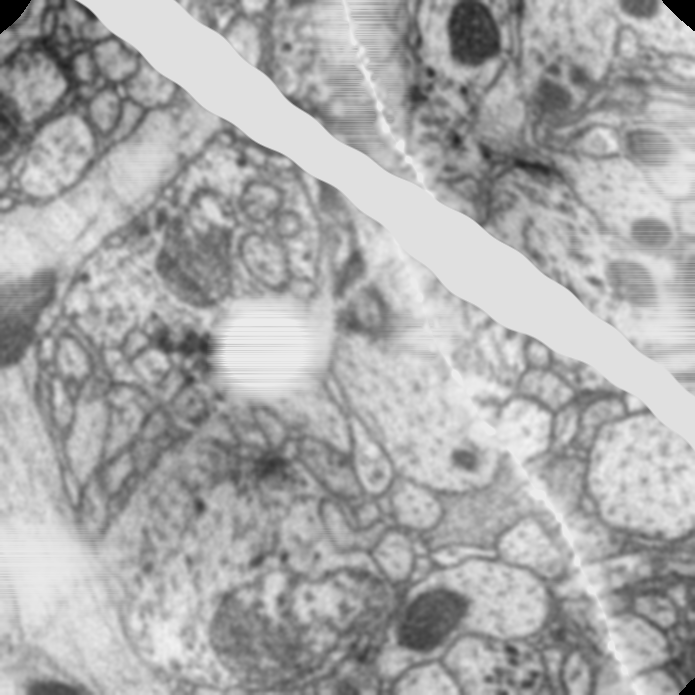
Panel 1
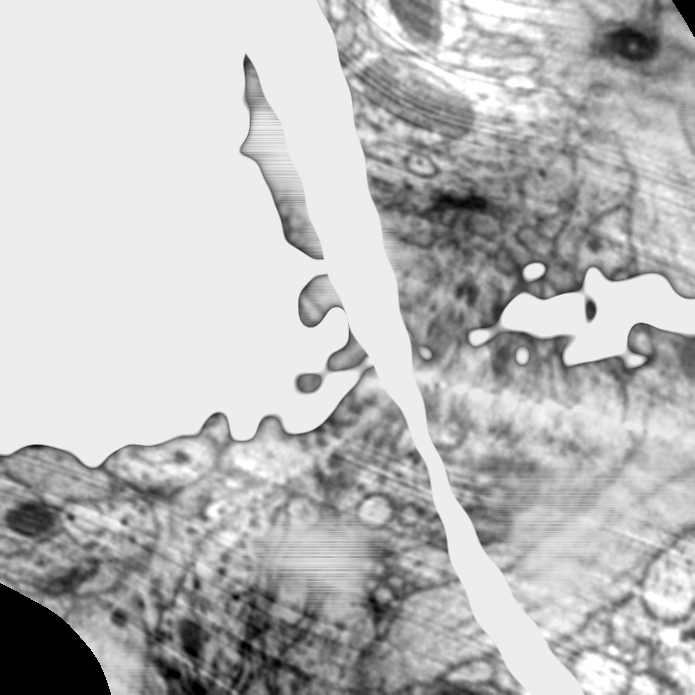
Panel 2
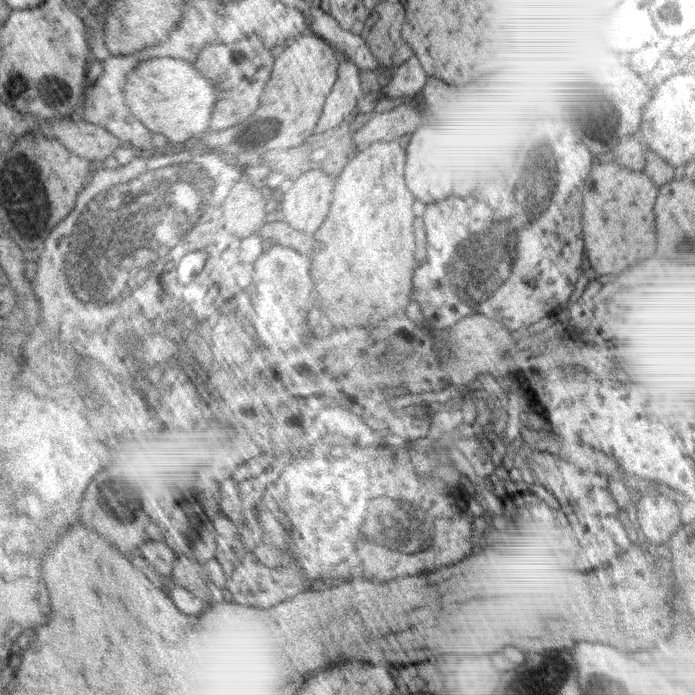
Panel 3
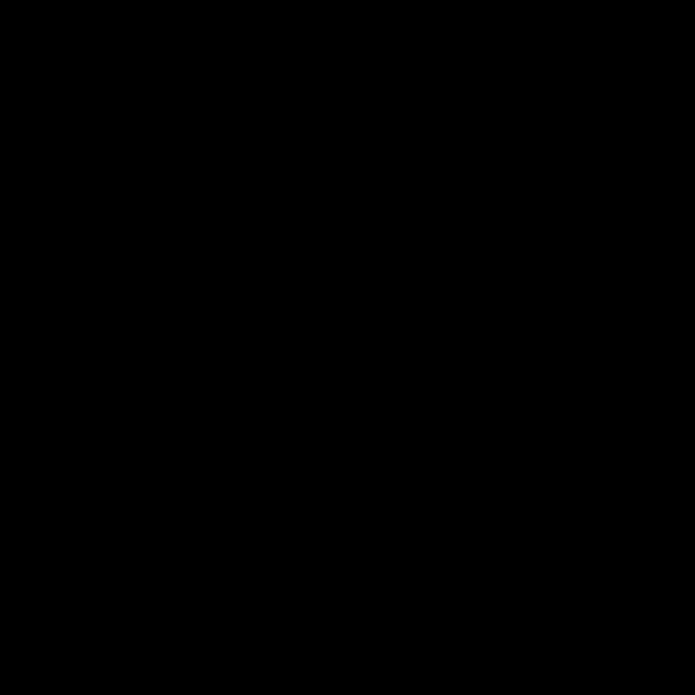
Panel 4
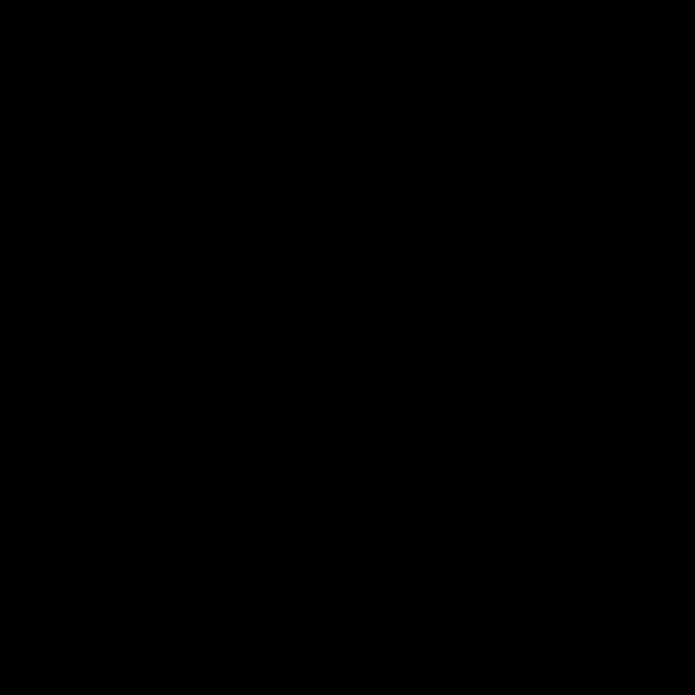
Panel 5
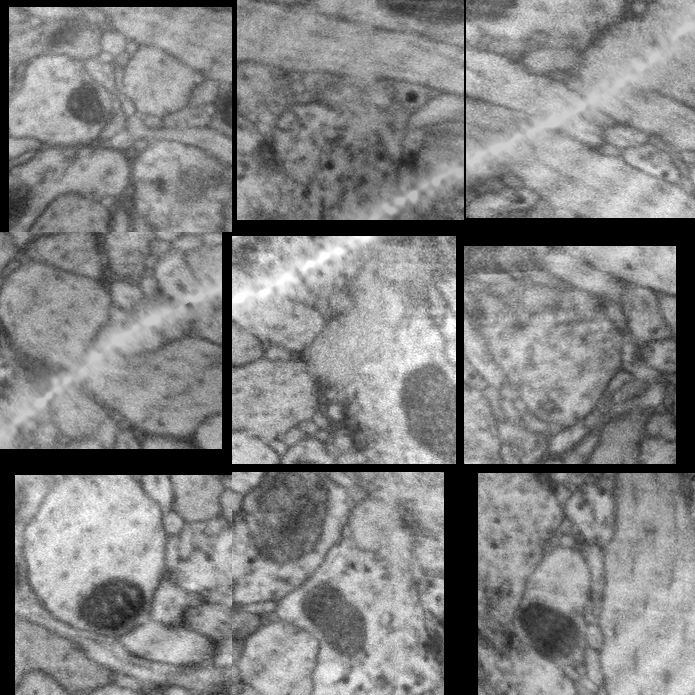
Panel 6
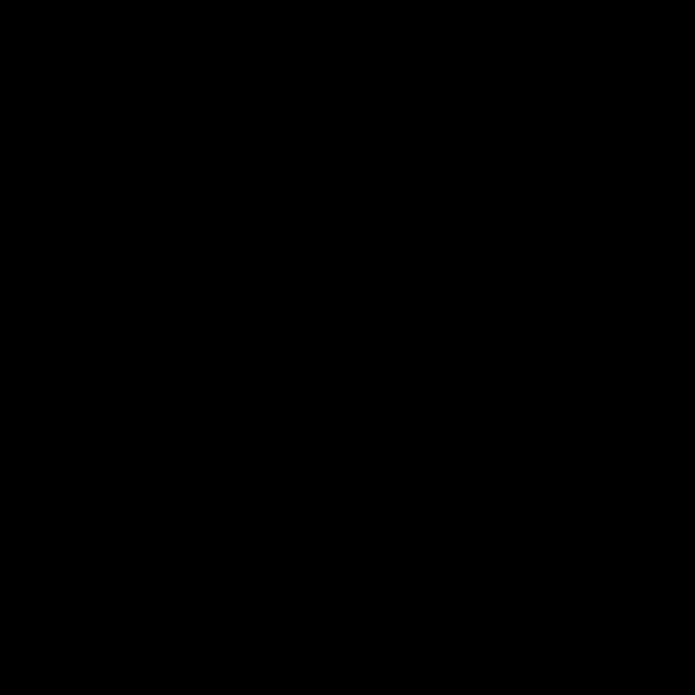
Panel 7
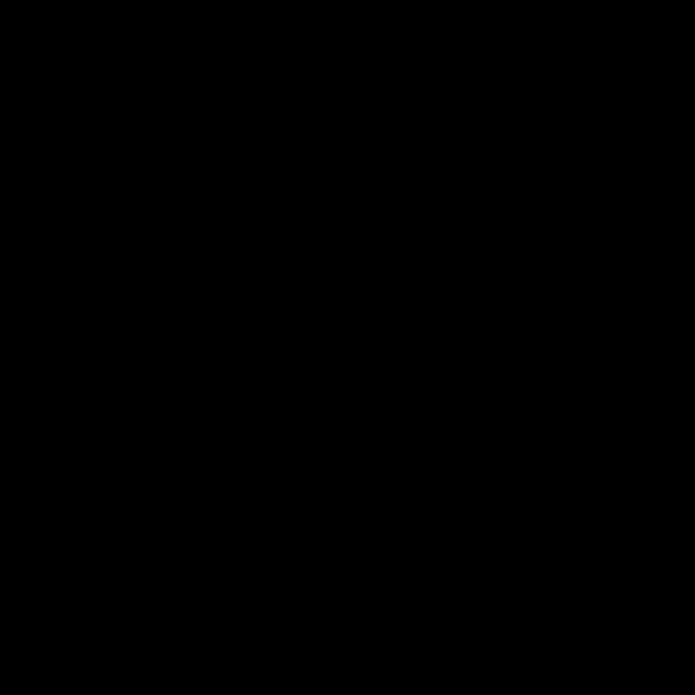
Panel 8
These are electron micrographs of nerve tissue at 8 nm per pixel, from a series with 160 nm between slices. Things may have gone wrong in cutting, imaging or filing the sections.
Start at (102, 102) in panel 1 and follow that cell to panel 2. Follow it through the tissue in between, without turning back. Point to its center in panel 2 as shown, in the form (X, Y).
(634, 626)

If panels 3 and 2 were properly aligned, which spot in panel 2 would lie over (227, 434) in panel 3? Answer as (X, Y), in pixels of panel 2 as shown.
(496, 275)

